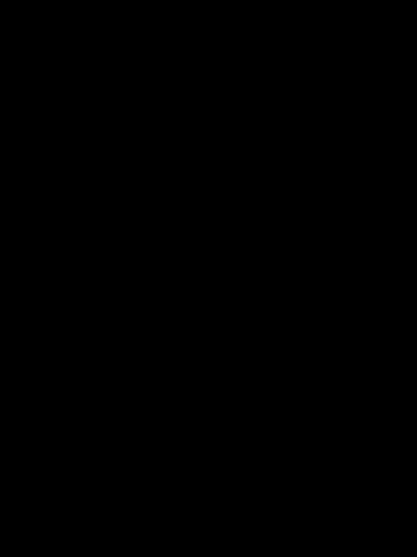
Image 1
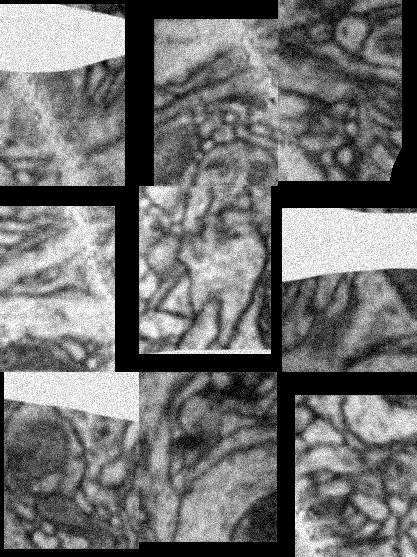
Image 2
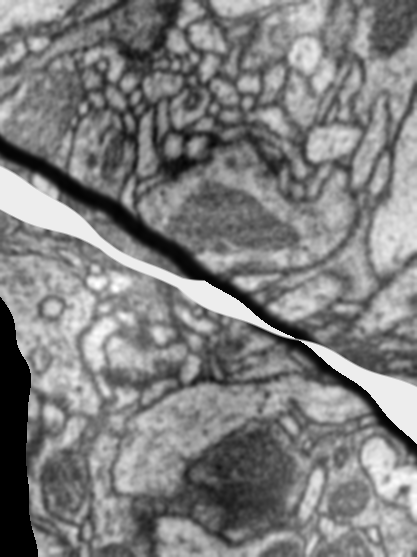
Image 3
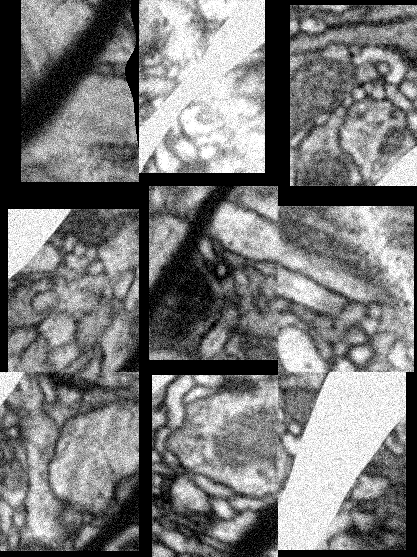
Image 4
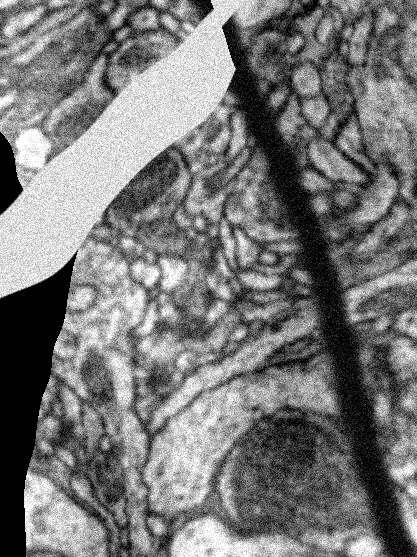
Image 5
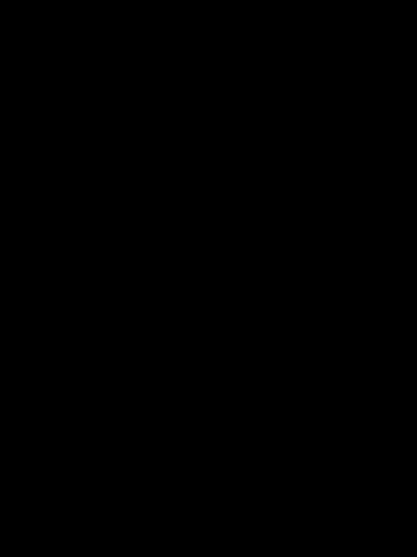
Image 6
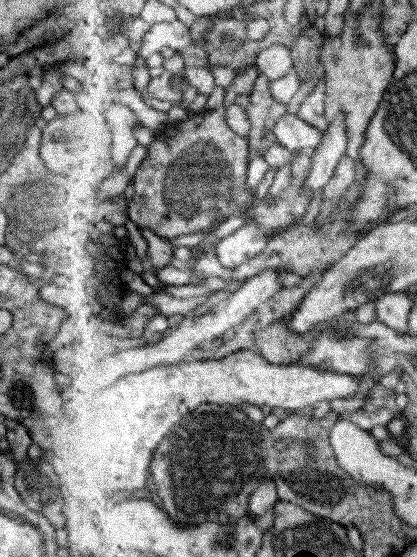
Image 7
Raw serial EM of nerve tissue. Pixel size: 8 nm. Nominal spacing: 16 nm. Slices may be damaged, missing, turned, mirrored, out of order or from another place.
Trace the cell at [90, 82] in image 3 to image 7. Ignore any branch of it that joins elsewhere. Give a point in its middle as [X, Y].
[53, 84]

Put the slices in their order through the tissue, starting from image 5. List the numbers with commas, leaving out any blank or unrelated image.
5, 7, 2, 4, 3

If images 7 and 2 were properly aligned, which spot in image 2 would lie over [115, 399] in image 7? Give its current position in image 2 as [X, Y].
[214, 480]

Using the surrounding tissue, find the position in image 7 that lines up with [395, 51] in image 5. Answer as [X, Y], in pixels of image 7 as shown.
[374, 23]

